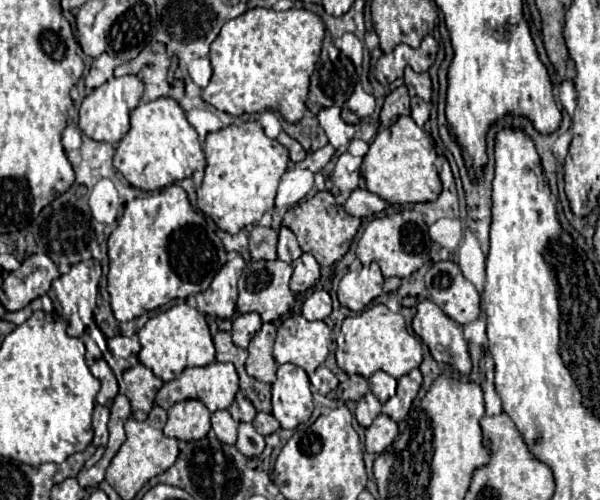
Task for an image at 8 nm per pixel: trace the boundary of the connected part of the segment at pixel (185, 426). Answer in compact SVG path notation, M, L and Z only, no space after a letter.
M184 400L168 410L164 434L178 440L200 440L210 432L210 412L200 400Z

